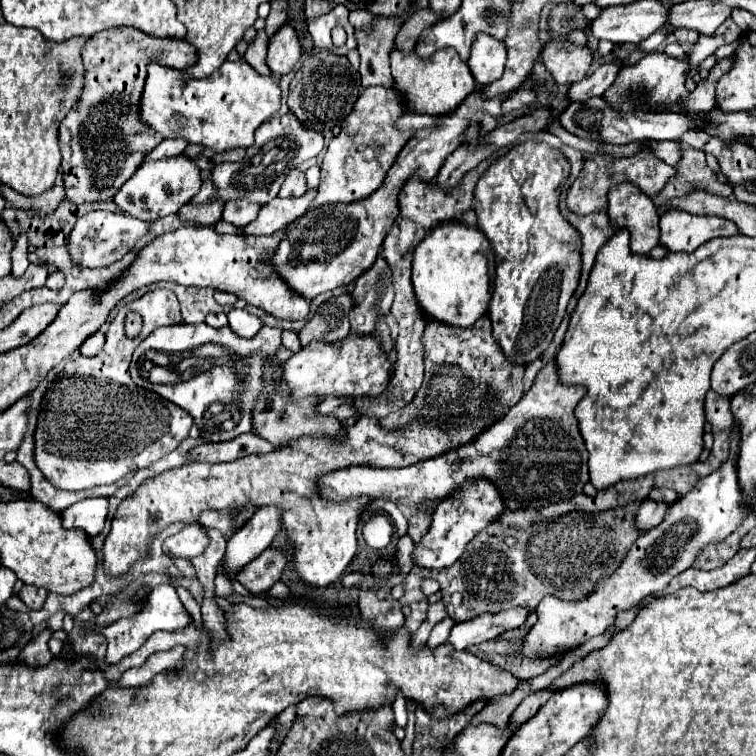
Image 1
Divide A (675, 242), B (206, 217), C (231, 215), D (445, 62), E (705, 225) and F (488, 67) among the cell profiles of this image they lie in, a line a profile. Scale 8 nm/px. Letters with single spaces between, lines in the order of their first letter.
A E
B
C
D
F

